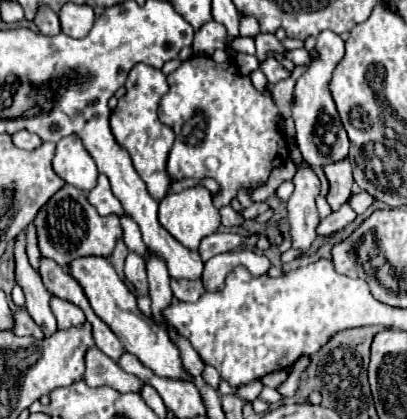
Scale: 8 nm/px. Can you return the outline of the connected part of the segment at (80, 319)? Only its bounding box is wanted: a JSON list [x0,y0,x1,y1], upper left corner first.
[50,297,86,331]

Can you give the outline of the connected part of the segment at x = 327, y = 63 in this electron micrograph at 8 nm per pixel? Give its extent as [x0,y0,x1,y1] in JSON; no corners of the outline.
[292,31,350,167]

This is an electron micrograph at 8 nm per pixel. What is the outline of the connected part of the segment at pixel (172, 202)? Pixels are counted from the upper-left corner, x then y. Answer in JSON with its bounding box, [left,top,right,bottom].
[158,187,220,249]

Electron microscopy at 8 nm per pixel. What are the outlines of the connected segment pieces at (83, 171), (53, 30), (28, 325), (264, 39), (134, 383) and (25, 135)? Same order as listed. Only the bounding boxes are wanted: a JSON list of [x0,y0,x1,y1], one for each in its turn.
[[52,135,98,191],[34,9,60,35],[12,309,44,337],[256,33,284,61],[84,347,142,393],[12,131,42,149]]

